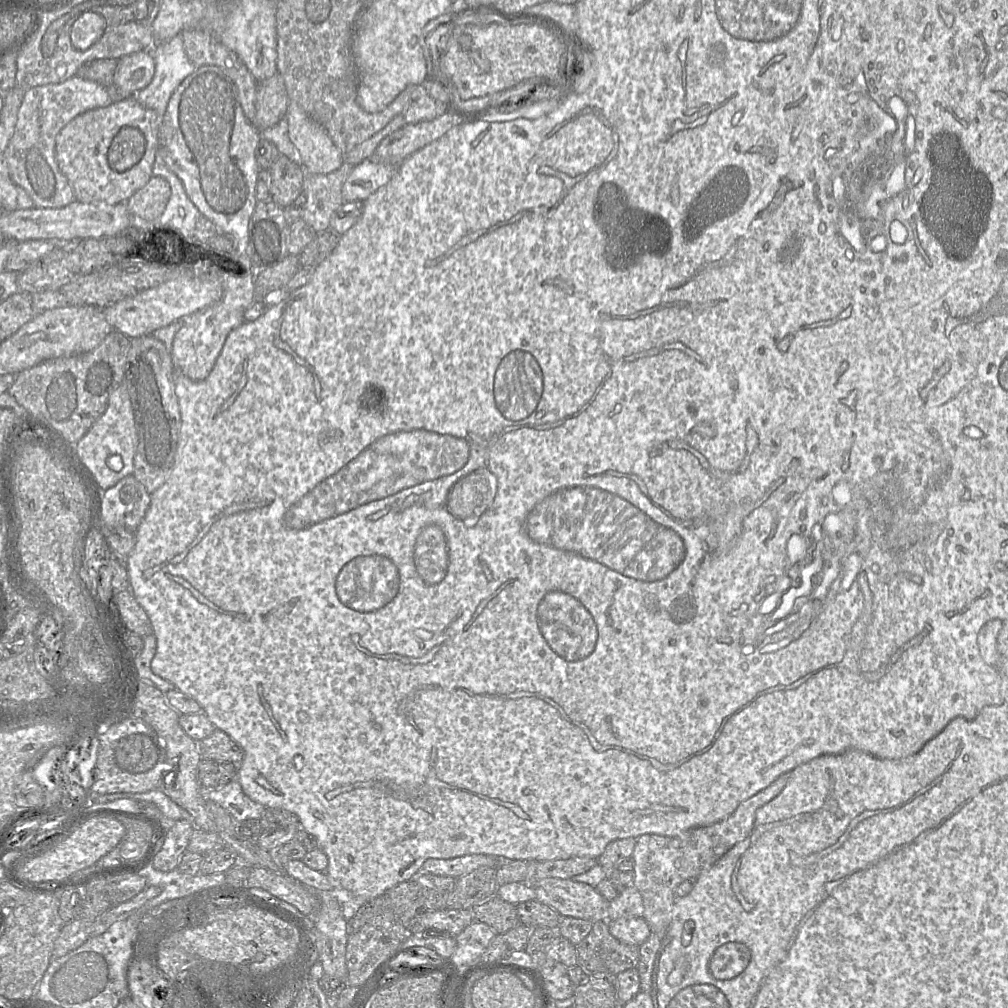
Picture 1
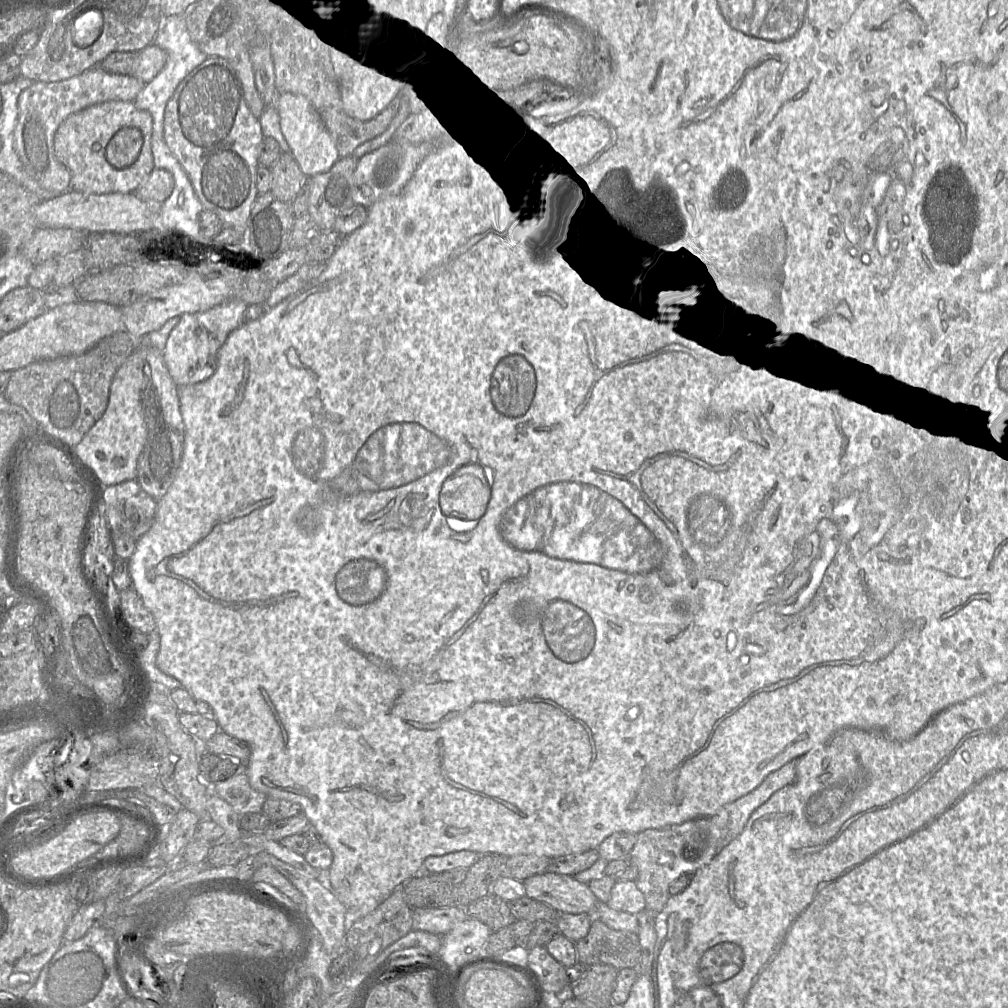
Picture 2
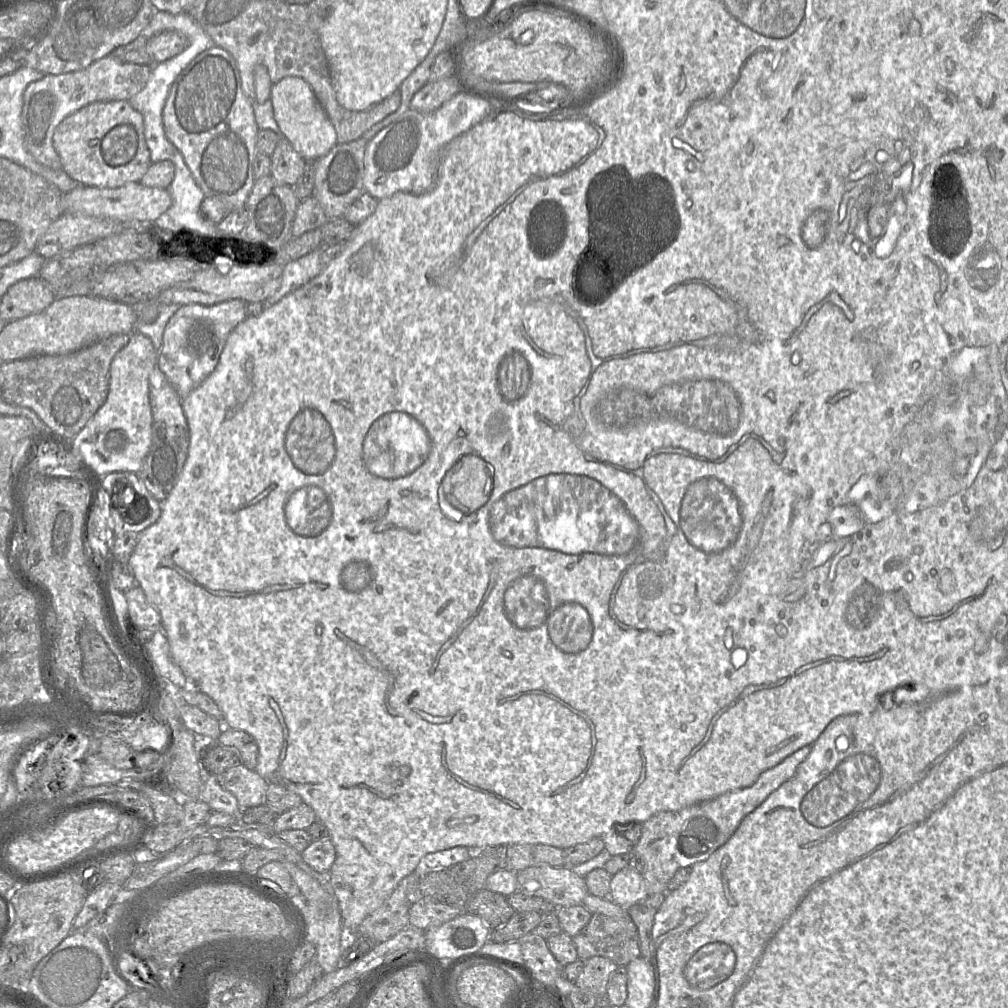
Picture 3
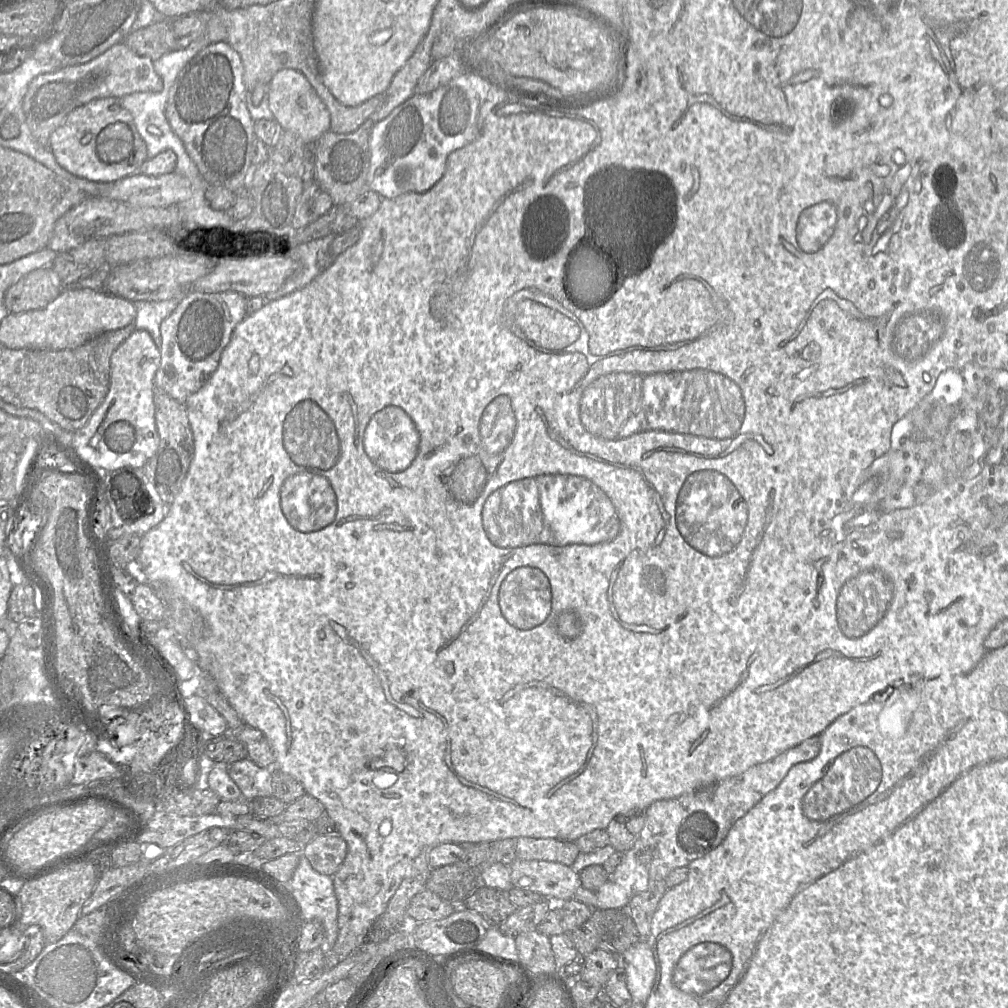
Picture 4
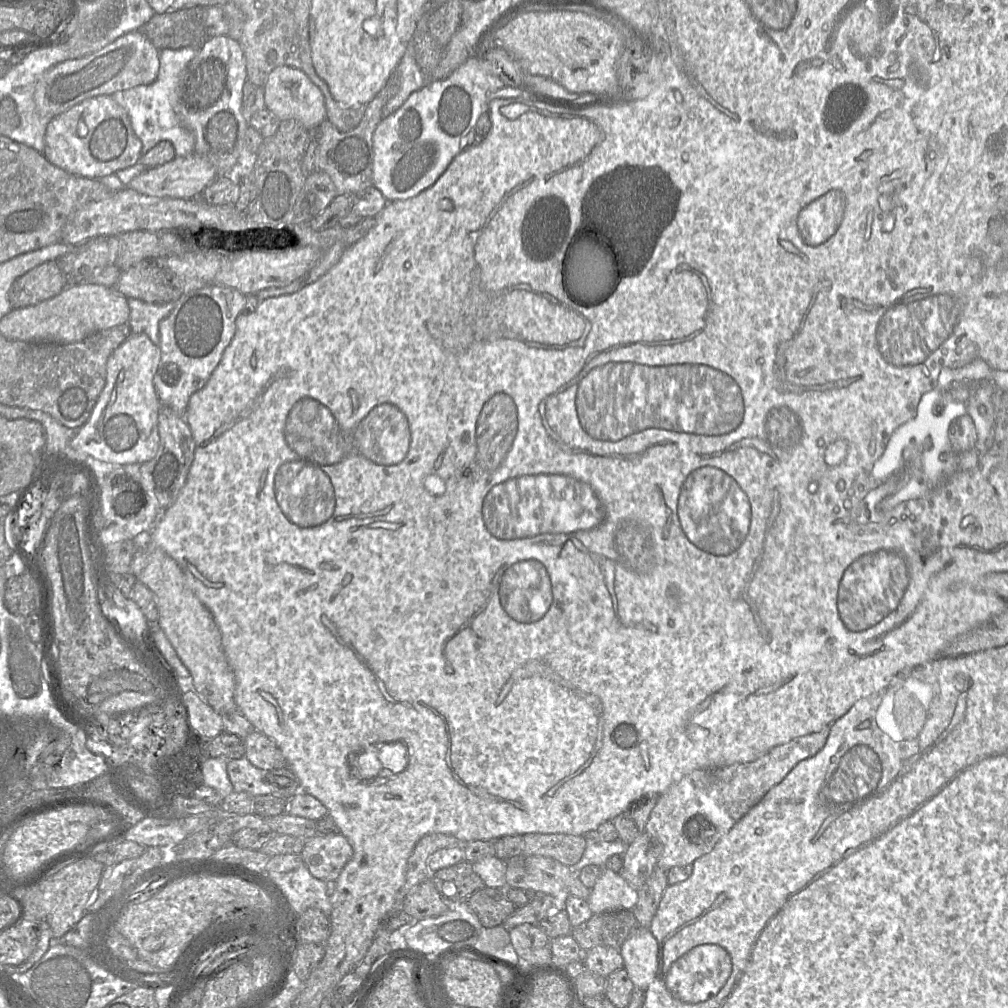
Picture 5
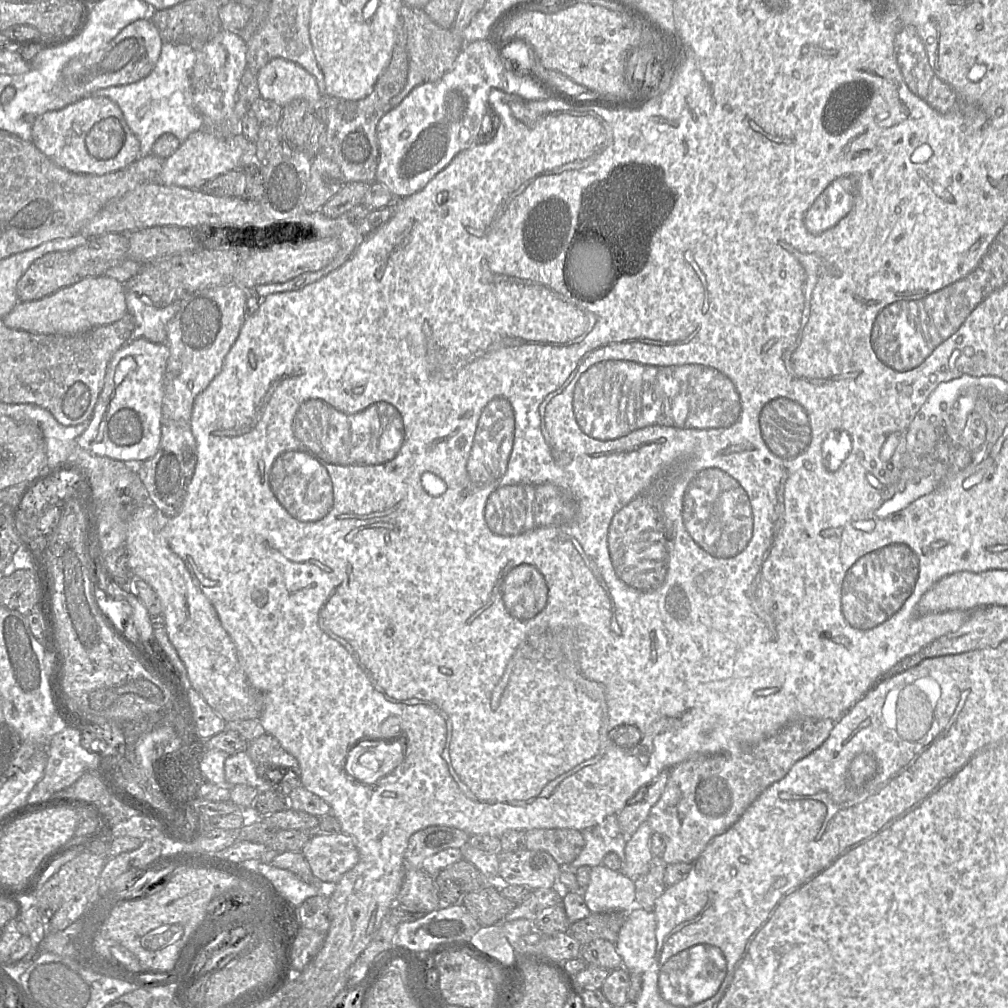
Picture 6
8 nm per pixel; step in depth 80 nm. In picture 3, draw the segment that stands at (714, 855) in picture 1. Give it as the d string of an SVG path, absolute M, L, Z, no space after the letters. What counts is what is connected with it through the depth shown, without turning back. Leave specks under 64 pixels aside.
M811 746L796 750L777 765L765 770L748 787L729 791L678 811L659 812L642 823L642 834L633 849L633 855L642 863L647 895L669 892L667 885L678 870L690 869L724 845L749 813L761 805L781 784L793 777L797 767L809 755Z

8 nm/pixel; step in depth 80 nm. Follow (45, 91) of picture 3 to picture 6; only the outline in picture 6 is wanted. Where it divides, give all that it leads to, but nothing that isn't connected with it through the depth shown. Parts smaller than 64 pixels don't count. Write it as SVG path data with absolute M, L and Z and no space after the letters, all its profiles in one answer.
M150 19L137 20L125 28L99 51L86 56L80 56L69 61L62 70L62 82L64 88L69 91L71 103L92 95L98 89L124 86L140 81L147 77L155 68L159 59L163 41L157 28Z

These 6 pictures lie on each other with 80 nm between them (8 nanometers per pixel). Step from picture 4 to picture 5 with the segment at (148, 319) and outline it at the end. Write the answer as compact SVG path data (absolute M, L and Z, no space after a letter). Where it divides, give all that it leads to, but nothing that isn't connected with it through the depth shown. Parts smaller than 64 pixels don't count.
M127 298L127 302L131 332L144 333L155 345L160 346L160 322L173 311L176 302L150 304L134 298Z

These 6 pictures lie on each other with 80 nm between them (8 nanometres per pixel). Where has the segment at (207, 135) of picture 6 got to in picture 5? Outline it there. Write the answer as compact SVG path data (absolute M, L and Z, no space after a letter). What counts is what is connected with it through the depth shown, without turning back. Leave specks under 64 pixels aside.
M193 152L184 157L175 157L163 165L147 169L141 175L132 179L124 188L133 189L150 196L192 199L199 197L204 188L219 175L217 169L209 160Z

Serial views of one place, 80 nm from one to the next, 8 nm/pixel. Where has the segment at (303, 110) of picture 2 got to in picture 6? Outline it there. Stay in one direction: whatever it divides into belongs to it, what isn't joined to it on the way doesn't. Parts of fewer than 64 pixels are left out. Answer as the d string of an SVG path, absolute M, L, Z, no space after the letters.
M284 58L270 60L259 71L256 80L260 96L264 99L272 100L282 107L296 99L306 100L313 106L318 106L322 102L322 95L314 77L300 65Z

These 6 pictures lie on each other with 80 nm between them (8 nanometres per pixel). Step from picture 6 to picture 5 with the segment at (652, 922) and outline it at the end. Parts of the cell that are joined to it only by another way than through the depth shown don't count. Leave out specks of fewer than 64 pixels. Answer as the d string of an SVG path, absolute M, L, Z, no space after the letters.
M638 928L619 949L634 987L646 990L658 970L658 943L649 928Z

